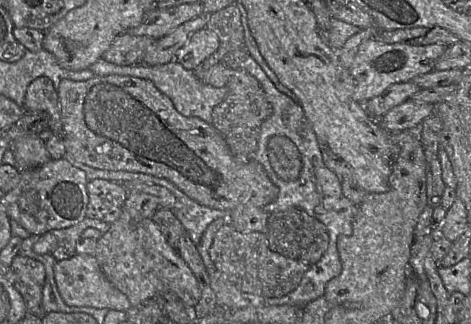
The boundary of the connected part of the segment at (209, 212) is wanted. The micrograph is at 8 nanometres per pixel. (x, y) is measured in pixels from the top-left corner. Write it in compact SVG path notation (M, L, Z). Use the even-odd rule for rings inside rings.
M177 187L174 188L174 191L176 203L171 211L181 222L196 246L210 223L217 219L228 217L226 211L201 205L185 195Z

